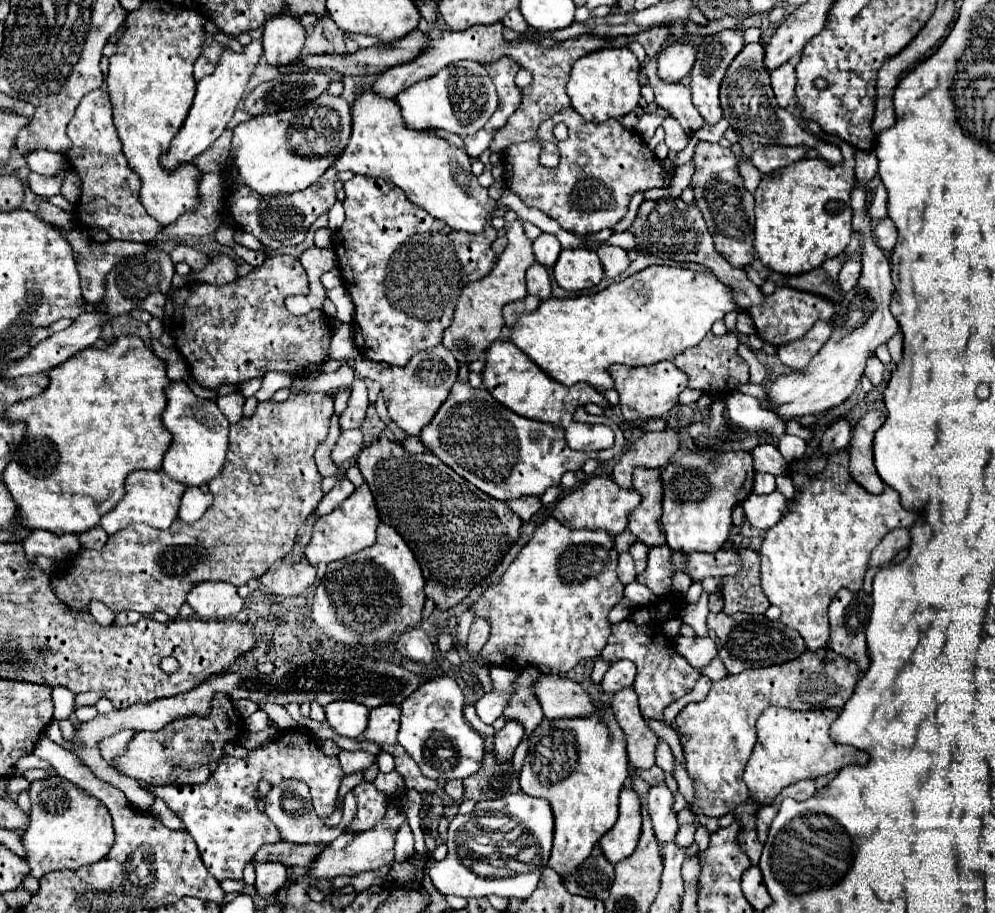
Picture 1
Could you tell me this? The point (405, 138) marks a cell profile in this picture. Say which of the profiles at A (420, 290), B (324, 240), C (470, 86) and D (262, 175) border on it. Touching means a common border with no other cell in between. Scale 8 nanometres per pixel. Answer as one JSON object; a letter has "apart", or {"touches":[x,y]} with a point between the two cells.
{"A":{"touches":[419,205]},"B":"apart","C":{"touches":[403,121]},"D":{"touches":[348,138]}}

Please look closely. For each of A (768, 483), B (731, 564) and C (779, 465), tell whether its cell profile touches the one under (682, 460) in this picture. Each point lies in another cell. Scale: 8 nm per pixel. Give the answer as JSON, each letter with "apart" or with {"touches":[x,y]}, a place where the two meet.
{"A":{"touches":[753,481]},"B":{"touches":[702,551]},"C":{"touches":[752,461]}}

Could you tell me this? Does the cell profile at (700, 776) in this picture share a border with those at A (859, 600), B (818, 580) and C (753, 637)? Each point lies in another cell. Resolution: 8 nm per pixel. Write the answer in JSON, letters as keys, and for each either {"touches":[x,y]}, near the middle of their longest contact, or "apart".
{"A":{"touches":[845,656]},"B":{"touches":[815,650]},"C":{"touches":[767,665]}}

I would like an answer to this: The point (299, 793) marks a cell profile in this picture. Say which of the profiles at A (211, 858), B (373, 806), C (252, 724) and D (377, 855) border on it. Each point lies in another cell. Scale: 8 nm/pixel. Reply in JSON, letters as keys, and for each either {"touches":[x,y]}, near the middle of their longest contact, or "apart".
{"A":{"touches":[308,791]},"B":{"touches":[354,814]},"C":"apart","D":{"touches":[334,838]}}

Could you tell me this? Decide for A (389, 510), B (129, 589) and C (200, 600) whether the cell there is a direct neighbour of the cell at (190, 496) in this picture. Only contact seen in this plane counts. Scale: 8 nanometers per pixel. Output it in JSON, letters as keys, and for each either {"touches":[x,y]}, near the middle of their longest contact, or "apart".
{"A":"apart","B":{"touches":[200,516]},"C":"apart"}

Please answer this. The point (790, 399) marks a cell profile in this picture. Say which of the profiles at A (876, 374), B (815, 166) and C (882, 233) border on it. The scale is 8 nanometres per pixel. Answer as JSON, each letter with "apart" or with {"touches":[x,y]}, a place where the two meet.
{"A":{"touches":[867,363]},"B":{"touches":[852,208]},"C":{"touches":[876,242]}}

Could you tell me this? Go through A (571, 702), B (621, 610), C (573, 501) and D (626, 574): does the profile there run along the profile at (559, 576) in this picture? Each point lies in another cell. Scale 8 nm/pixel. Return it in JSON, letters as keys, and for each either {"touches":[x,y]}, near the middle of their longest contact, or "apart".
{"A":{"touches":[557,676]},"B":{"touches":[611,609]},"C":{"touches":[581,528]},"D":{"touches":[616,571]}}

